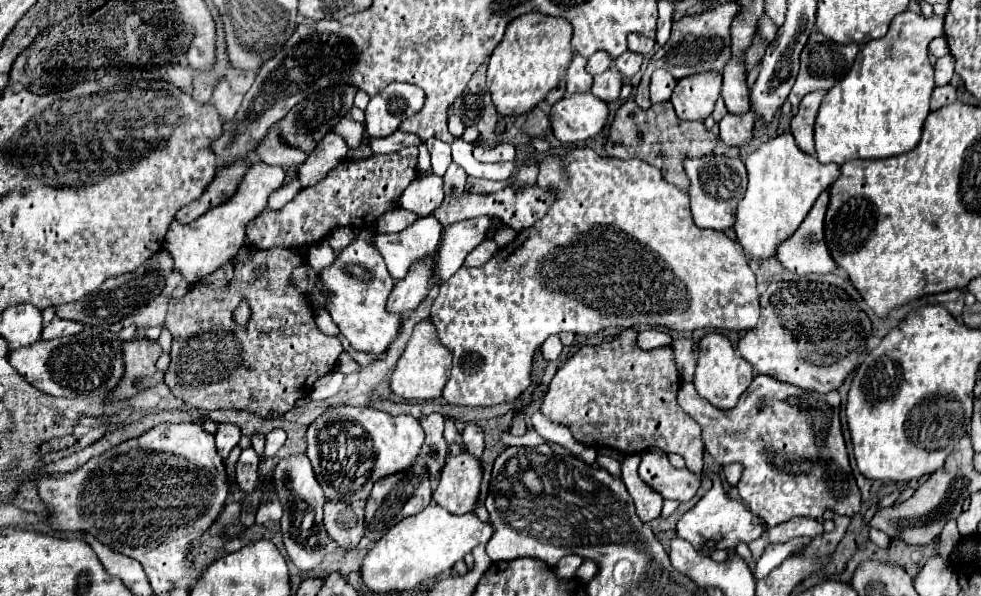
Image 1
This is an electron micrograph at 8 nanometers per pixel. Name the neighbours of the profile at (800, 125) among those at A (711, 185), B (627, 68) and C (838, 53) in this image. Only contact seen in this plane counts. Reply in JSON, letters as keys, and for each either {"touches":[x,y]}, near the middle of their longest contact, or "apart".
{"A":"apart","B":"apart","C":{"touches":[813,91]}}

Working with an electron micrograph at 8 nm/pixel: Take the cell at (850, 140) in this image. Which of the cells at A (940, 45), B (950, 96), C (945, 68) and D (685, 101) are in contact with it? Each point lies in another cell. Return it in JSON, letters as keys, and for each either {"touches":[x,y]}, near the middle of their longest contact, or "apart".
{"A":{"touches":[932,40]},"B":{"touches":[930,99]},"C":{"touches":[933,77]},"D":"apart"}

